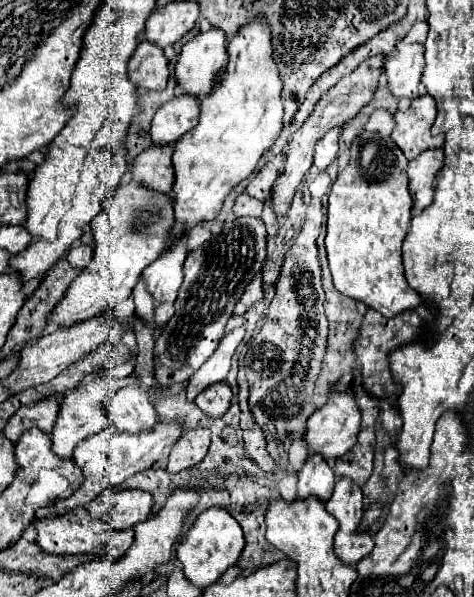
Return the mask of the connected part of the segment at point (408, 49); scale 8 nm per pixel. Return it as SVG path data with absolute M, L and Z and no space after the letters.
M397 42L395 52L385 62L389 76L389 90L397 98L413 100L417 98L417 90L421 84L421 74L425 68L425 50L421 44Z

